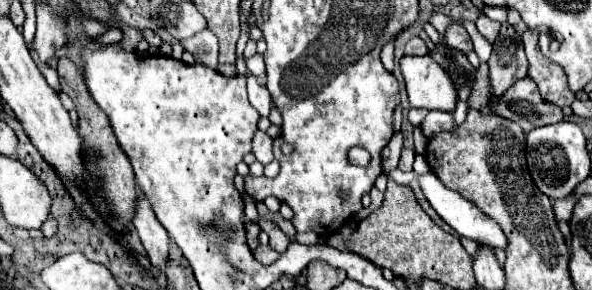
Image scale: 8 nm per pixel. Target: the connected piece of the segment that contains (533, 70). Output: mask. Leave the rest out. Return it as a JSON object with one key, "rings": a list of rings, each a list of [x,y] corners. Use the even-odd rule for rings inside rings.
{"rings":[[[527,29],[522,34],[521,40],[529,61],[527,75],[537,83],[541,97],[559,107],[571,105],[575,101],[575,93],[567,85],[567,75],[563,73],[561,65],[555,65],[553,61],[547,61],[547,57],[543,57],[537,45],[537,33]]]}

